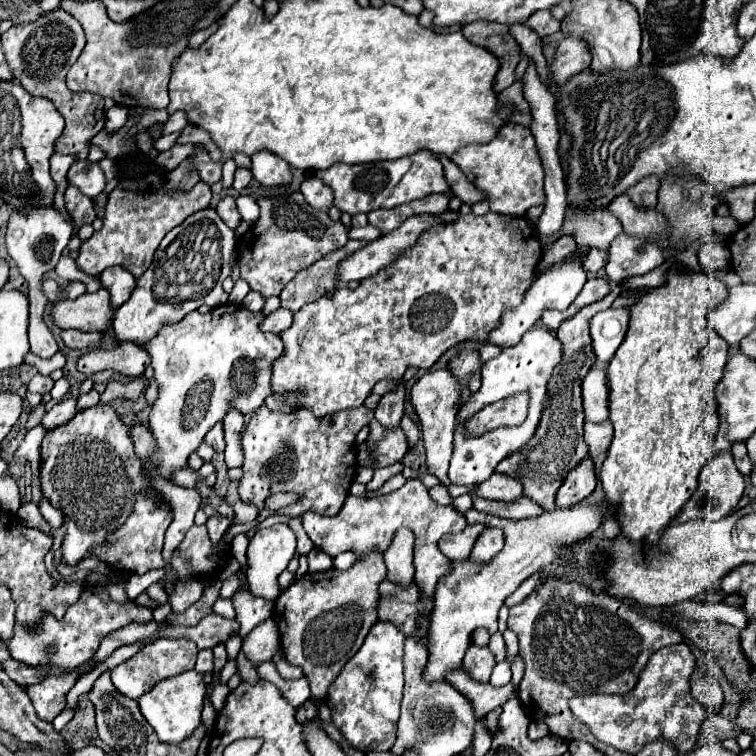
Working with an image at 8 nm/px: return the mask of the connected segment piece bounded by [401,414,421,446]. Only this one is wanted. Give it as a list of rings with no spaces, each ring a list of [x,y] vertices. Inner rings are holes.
[[[403,414],[403,418],[401,418],[401,430],[405,432],[405,436],[407,436],[407,440],[409,440],[409,444],[411,446],[415,446],[415,442],[419,440],[419,428],[411,422],[411,418],[409,418],[409,414]]]

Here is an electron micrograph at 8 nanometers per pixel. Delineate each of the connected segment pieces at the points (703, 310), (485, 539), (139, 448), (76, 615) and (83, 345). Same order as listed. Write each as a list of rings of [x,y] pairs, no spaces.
[[[669,274],[665,286],[661,288],[653,288],[647,290],[645,294],[639,294],[639,302],[635,306],[629,306],[631,312],[631,320],[629,320],[629,330],[627,336],[623,340],[623,344],[619,346],[619,350],[615,352],[613,360],[609,362],[607,374],[609,374],[609,420],[613,422],[615,428],[615,436],[611,442],[611,448],[607,452],[607,460],[603,462],[601,468],[601,482],[605,488],[605,498],[609,502],[615,504],[615,518],[621,522],[623,526],[623,536],[627,536],[629,540],[633,538],[633,542],[655,542],[659,538],[659,534],[663,532],[663,528],[677,516],[677,512],[683,508],[683,504],[689,500],[689,496],[693,494],[693,490],[697,488],[701,470],[705,468],[705,462],[709,462],[709,458],[713,458],[713,444],[715,444],[715,436],[719,432],[719,414],[717,414],[717,398],[715,398],[715,386],[717,382],[723,378],[723,368],[729,360],[729,344],[717,334],[717,330],[713,330],[711,322],[709,322],[709,312],[723,302],[723,298],[727,296],[727,286],[721,280],[711,278],[709,274]]]
[[[485,528],[481,532],[481,538],[477,538],[473,550],[471,550],[471,558],[475,562],[489,562],[493,560],[495,554],[501,552],[503,548],[503,532],[499,528]]]
[[[135,420],[135,422],[129,426],[129,436],[131,436],[131,440],[133,440],[135,454],[137,454],[139,458],[147,458],[147,454],[153,452],[153,444],[149,444],[149,442],[153,442],[153,440],[151,440],[153,436],[149,434],[149,428],[143,426],[143,422]]]
[[[83,590],[81,598],[69,606],[63,618],[53,618],[53,614],[45,614],[41,622],[33,628],[27,628],[15,622],[13,636],[5,642],[13,660],[19,660],[29,666],[59,666],[61,670],[77,670],[77,666],[89,662],[97,652],[97,646],[105,634],[127,626],[129,622],[151,622],[153,608],[141,608],[135,602],[115,602],[115,600],[101,600],[91,590]]]
[[[63,330],[61,332],[65,346],[71,350],[81,350],[81,352],[97,348],[101,342],[101,336],[103,336],[101,332],[81,332],[81,330]]]

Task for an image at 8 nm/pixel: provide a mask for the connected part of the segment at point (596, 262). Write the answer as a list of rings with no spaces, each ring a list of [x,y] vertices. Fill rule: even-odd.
[[[591,248],[587,258],[585,258],[585,270],[591,272],[591,274],[597,274],[609,260],[609,254],[607,250],[597,250],[597,248]]]

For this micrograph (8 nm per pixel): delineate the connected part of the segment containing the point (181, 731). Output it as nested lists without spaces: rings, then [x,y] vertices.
[[[189,670],[179,676],[167,678],[165,682],[159,682],[151,692],[143,694],[139,698],[139,708],[145,720],[153,726],[161,742],[169,744],[179,744],[185,740],[201,722],[201,710],[203,710],[203,698],[205,698],[205,684],[203,684],[203,674]]]

